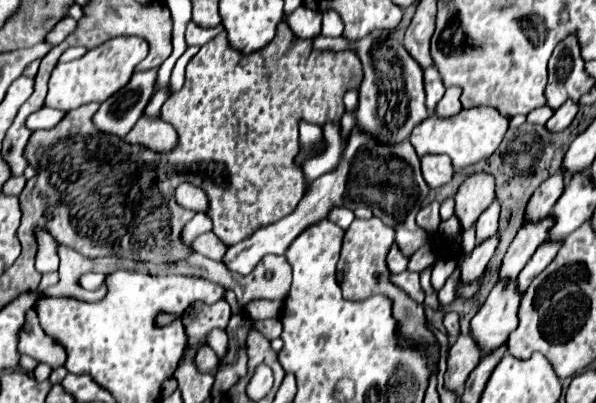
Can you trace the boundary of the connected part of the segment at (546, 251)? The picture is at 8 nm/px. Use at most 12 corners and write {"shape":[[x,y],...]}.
{"shape":[[544,241],[518,275],[520,291],[542,273],[564,241]]}

